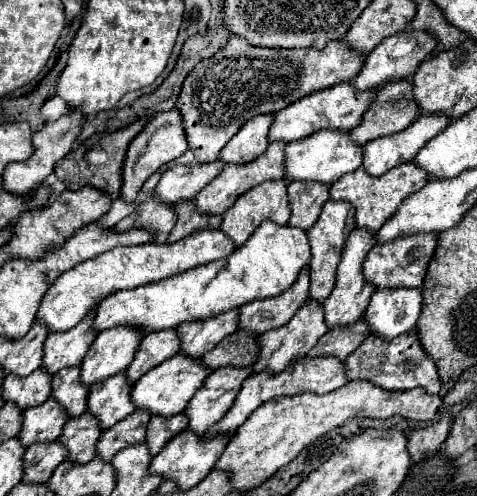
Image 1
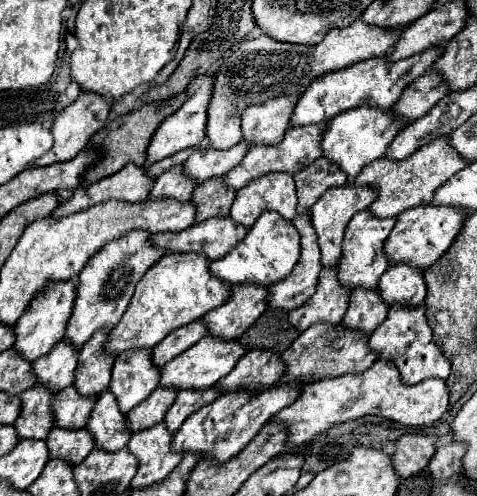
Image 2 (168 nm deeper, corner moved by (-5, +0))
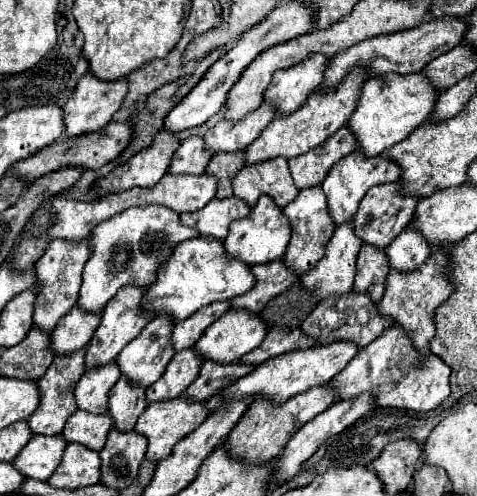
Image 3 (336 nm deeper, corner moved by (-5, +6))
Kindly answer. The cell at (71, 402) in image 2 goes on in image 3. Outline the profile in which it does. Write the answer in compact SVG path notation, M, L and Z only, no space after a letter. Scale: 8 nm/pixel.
M117 364L101 366L101 370L87 370L81 380L75 384L75 404L79 410L91 414L105 414L107 412L107 394L113 384L119 380Z

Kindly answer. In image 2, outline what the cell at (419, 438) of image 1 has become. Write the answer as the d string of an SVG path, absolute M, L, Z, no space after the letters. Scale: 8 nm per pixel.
M403 434L395 442L395 452L391 454L393 468L399 478L411 478L421 474L431 456L435 454L437 436L421 436L421 434Z

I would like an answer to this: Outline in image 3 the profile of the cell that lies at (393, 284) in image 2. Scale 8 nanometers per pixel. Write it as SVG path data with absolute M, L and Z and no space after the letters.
M407 226L387 248L385 254L389 258L389 266L399 272L413 272L421 264L427 262L431 248L425 238Z

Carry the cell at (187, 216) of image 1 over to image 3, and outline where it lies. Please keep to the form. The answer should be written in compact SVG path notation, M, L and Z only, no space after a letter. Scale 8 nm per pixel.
M229 152L229 154L215 154L205 170L205 174L217 178L217 198L231 198L231 180L237 176L237 172L245 166L245 154L243 152Z

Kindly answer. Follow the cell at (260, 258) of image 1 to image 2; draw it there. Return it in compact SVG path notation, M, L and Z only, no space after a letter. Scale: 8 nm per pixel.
M265 210L257 218L257 222L249 228L247 236L241 242L237 242L237 246L233 246L233 250L229 250L227 256L211 262L211 274L231 284L251 282L251 284L271 286L283 280L293 270L293 266L299 260L299 252L301 252L301 244L295 226L285 218L281 218L277 212Z

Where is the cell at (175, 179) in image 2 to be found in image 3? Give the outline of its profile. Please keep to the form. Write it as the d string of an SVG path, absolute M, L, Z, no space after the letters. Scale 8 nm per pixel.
M191 136L189 140L185 140L175 150L167 172L171 172L171 174L201 176L201 174L205 174L205 168L209 164L211 156L213 154L209 154L209 150L205 150L205 146L203 146L203 138Z

